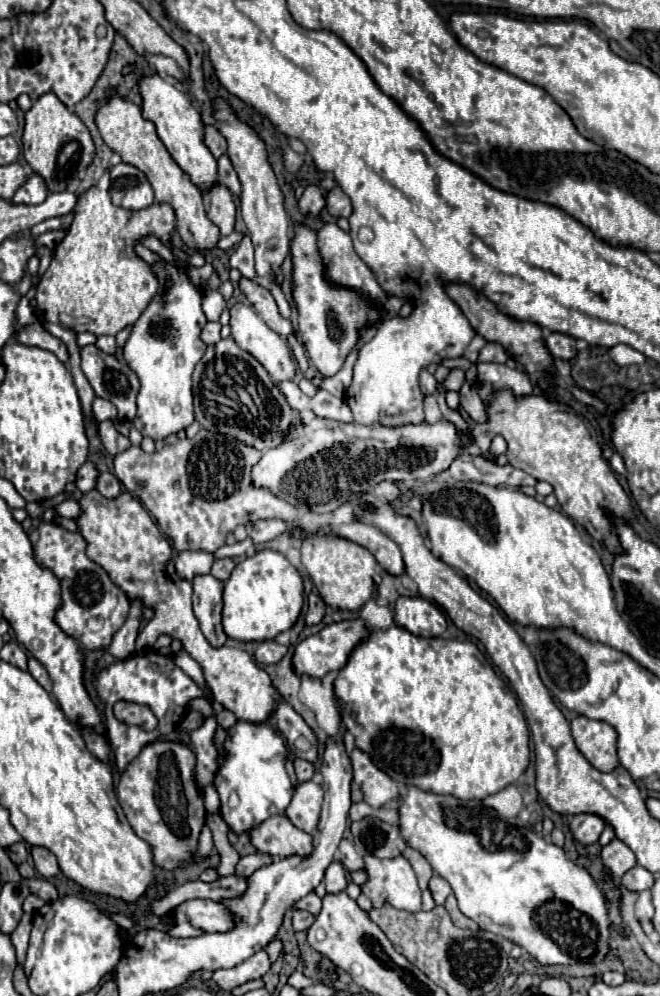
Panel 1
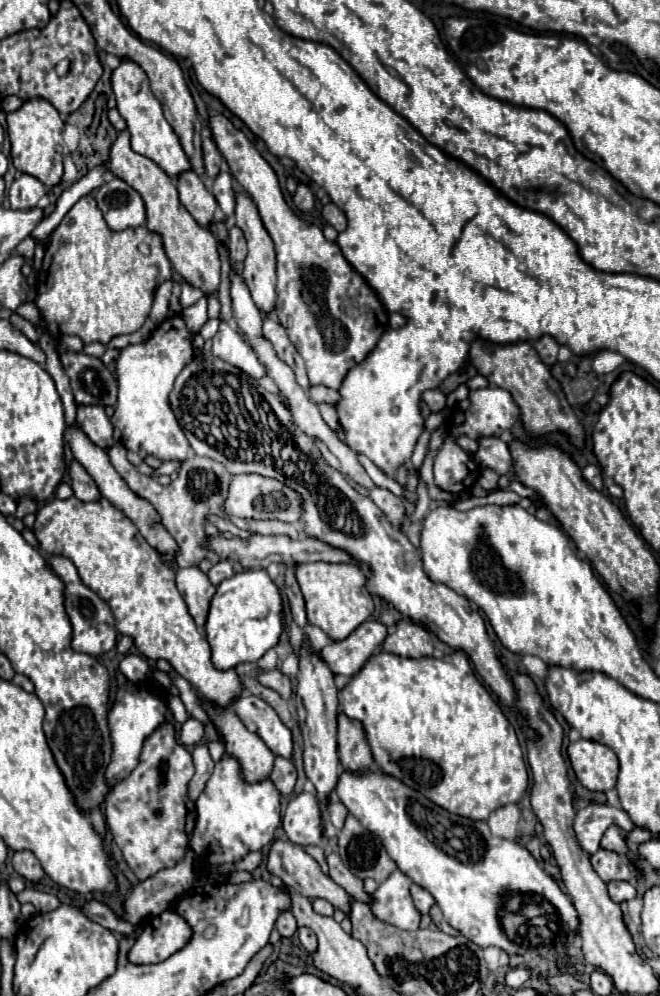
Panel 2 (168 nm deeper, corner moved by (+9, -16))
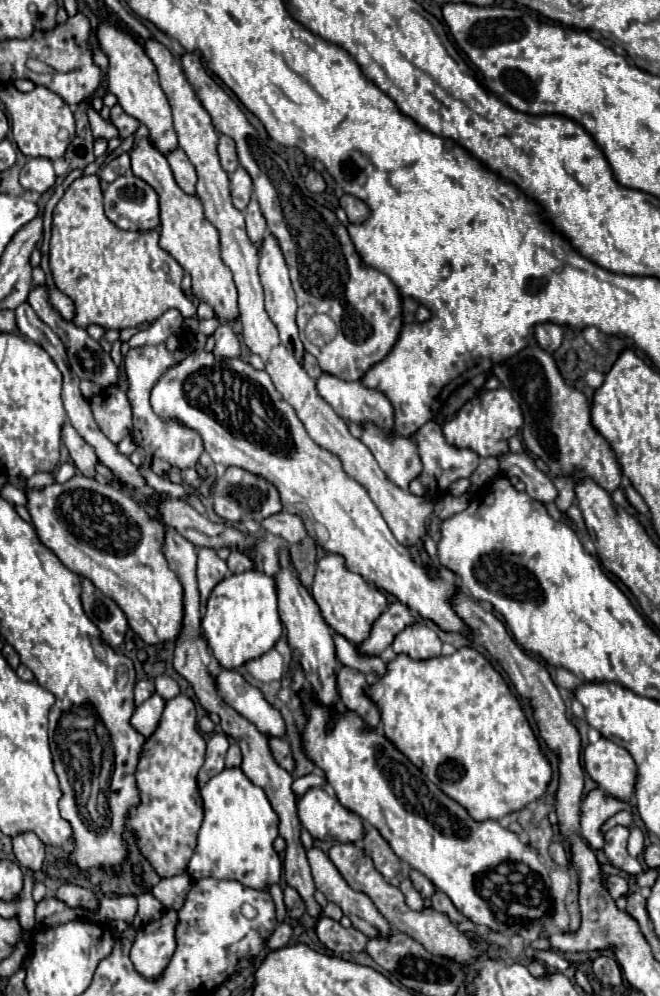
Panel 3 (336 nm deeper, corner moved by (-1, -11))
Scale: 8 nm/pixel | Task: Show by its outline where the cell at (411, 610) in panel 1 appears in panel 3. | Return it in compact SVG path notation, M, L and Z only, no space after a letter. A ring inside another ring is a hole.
M416 623L396 635L392 649L396 655L404 653L416 661L422 661L422 659L438 657L440 649L442 649L442 641L434 629Z

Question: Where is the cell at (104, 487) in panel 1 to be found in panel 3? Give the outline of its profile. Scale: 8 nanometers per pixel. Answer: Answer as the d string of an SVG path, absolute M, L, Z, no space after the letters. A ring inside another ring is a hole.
M66 421L64 427L62 427L62 443L66 445L72 461L76 463L78 471L88 475L88 477L94 477L96 471L94 471L94 465L96 465L96 453L94 449L74 431L74 427Z

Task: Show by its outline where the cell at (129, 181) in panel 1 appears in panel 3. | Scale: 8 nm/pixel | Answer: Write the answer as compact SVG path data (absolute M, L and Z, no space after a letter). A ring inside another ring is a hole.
M126 173L104 191L104 213L120 229L144 231L160 225L158 195L142 179Z

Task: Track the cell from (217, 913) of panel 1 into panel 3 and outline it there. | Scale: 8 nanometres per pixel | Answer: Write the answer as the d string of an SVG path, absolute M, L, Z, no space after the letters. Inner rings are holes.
M166 911L160 921L152 921L138 931L132 943L130 959L134 963L134 969L144 979L158 979L158 975L162 975L166 969L176 949L176 925L176 911Z

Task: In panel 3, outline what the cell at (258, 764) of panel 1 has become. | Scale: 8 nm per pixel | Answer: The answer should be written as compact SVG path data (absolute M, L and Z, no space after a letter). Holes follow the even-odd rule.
M240 767L224 769L216 777L212 777L202 789L202 801L204 801L204 821L198 831L198 845L194 849L194 855L188 863L188 875L192 879L234 879L250 889L268 891L270 885L280 881L282 863L278 853L274 851L274 839L278 837L278 815L274 813L266 793L254 785Z

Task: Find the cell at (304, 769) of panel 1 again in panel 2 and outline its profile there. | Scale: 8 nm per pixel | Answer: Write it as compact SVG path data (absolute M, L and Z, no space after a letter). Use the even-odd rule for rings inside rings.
M278 756L276 762L274 762L274 770L272 770L270 778L272 778L274 786L276 786L284 796L288 796L288 794L294 792L294 784L296 784L296 768L294 768L294 764L292 764L290 760Z

